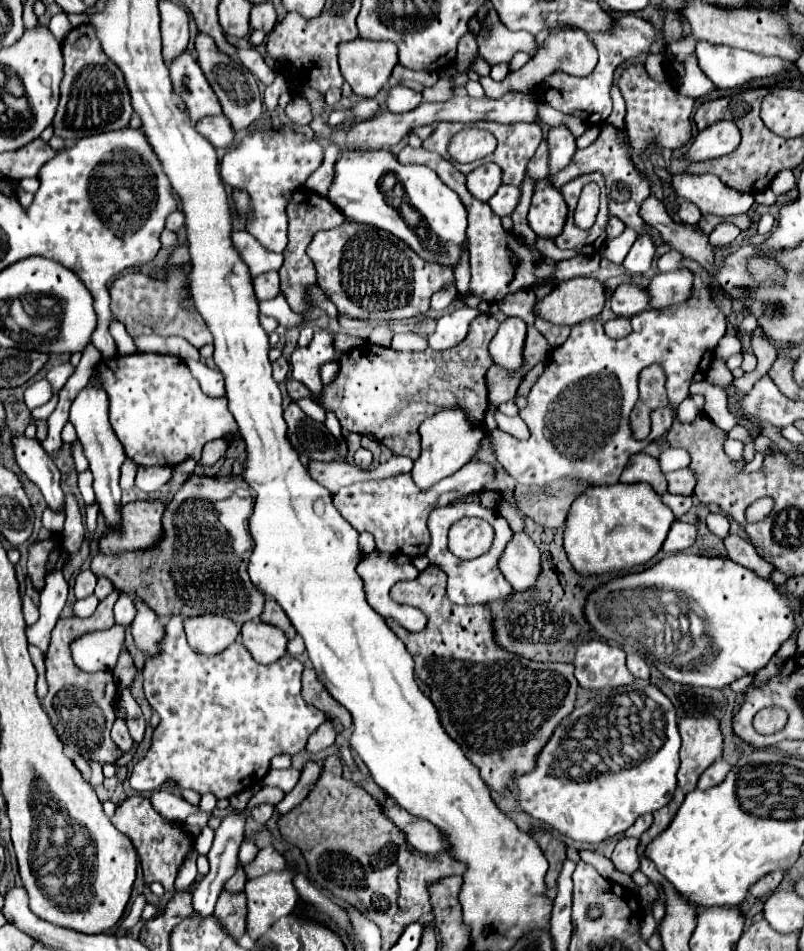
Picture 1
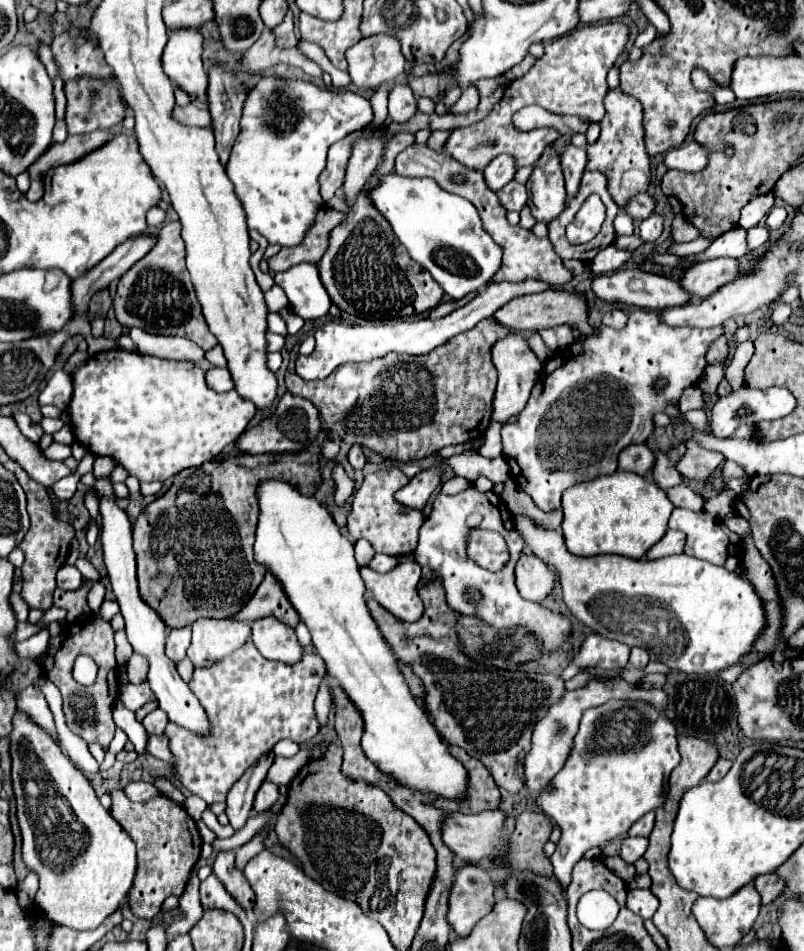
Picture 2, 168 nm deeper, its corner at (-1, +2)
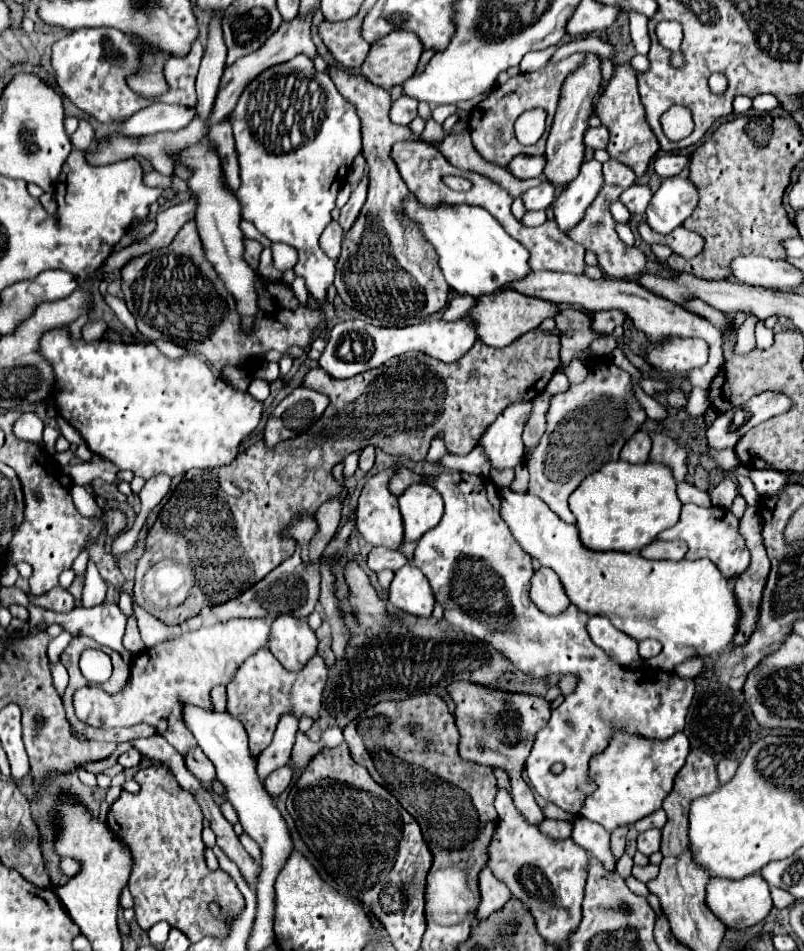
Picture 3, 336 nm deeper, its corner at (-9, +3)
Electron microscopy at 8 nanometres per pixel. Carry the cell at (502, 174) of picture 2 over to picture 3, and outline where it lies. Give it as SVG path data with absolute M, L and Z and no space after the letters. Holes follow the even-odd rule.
M516 156L508 168L516 178L536 178L542 176L546 166L546 156Z

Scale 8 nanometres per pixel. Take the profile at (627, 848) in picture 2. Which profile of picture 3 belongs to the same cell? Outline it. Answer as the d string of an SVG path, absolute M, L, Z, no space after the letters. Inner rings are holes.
M646 830L638 836L638 850L646 856L654 854L660 850L660 840L662 840L662 832L660 830Z

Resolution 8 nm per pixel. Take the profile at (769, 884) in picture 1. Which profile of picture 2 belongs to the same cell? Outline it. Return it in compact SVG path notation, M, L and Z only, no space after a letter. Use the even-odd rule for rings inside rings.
M774 873L762 875L762 877L756 877L756 879L754 879L754 887L756 887L756 891L758 891L760 897L762 897L762 905L768 905L768 903L772 903L772 901L780 895L780 891L784 889L784 879L782 879L782 877L774 877Z

